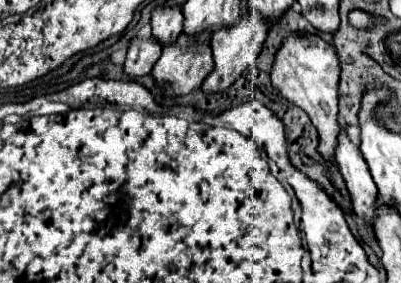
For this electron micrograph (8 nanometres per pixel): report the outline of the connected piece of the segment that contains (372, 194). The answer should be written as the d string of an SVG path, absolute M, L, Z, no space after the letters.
M339 125L339 143L335 149L335 163L339 165L339 171L347 183L353 209L357 215L363 215L365 219L373 217L373 203L377 197L377 187L373 183L373 177L367 169L367 163L353 141L349 141L349 135L345 133L345 125Z

